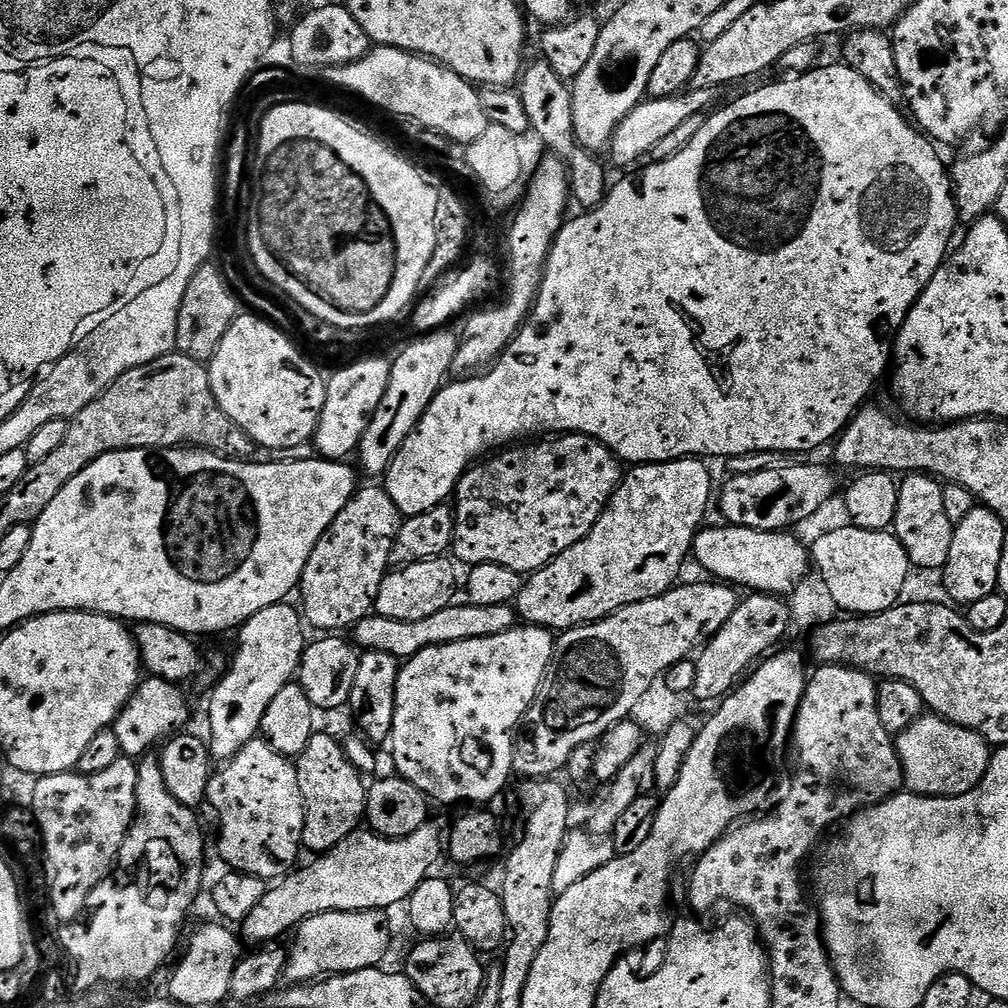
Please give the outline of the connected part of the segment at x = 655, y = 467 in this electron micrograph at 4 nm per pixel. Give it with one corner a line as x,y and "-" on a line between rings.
685,458
629,467
616,493
604,507
604,513
598,522
594,522
590,534
558,554
545,568
538,569
525,579
514,601
519,619
528,626
567,630
577,628
580,624
593,624
596,620
622,610
622,606
664,595
681,579
680,567
684,559
689,559
692,541
705,523
708,503
714,500
712,472
704,464
707,463
700,458

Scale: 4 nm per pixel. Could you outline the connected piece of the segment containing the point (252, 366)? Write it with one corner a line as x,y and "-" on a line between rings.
241,314
226,330
226,338
222,338
222,346
207,361
208,377
214,398
218,406
233,424
237,424
249,438
253,445
273,448
276,452
284,452
287,448
300,448
311,441
316,434
316,427
322,414
322,406
326,402
328,385
325,377
315,368
313,361
302,353
295,344
292,345
278,329
267,324
259,315

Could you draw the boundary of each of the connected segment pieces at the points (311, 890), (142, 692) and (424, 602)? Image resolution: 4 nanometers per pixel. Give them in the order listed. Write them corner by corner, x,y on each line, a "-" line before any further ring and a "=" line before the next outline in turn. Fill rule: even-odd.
435,822
423,824
414,834
401,840
387,840
386,837
377,836
376,833
371,830
351,832
346,839
342,842
338,842
338,846
334,846
334,850
317,855
315,859
313,859
316,860
313,864
308,864
305,868
303,868
303,866
297,867
295,870
289,872
287,876
283,877
275,886
269,887
268,892
262,898
262,902
258,902
258,906
254,906
254,910
250,910
250,914
242,921
242,928
244,928
244,932
242,931
243,939
247,941
247,943
249,940
252,946
264,946
269,942
279,941
281,939
279,936
286,935
288,931
289,935
293,930
299,928
305,920
310,919
311,916
322,914
323,912
374,912
377,910
389,910
388,908
394,907
395,904
403,905
405,901
407,901
408,896
414,894
414,890
418,890
420,883
422,883
423,880
429,879
431,872
428,871
439,862
440,856
442,860
442,853
445,851
445,848
446,844
442,839
442,828
440,832
440,828
=
157,676
141,679
134,694
126,706
116,716
112,725
114,734
118,734
118,746
121,753
128,758
140,758
153,751
156,743
167,741
188,720
188,704
184,701
181,689
169,680
-
176,728
176,729
175,729
-
160,740
160,741
159,741
=
439,556
422,562
406,564
389,571
388,575
384,577
382,586
378,589
375,615
382,618
394,618
398,622
419,622
421,618
430,618
430,614
438,614
438,610
446,610
457,599
455,567
457,568
457,565
451,559

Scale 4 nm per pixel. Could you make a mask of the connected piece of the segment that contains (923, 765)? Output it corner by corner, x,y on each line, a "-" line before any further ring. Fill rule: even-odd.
935,714
919,716
919,718
917,718
916,721
905,730
905,732
901,732
899,736
895,737
894,743
896,746
896,752
900,756
900,764
904,767
904,782
907,791
915,792
918,796
961,796
970,790
974,790
982,782
982,778
988,769
988,763
992,760
993,753
993,749
990,747
988,741
985,740
979,732
971,732
970,729
964,728
961,724
952,724
951,721

